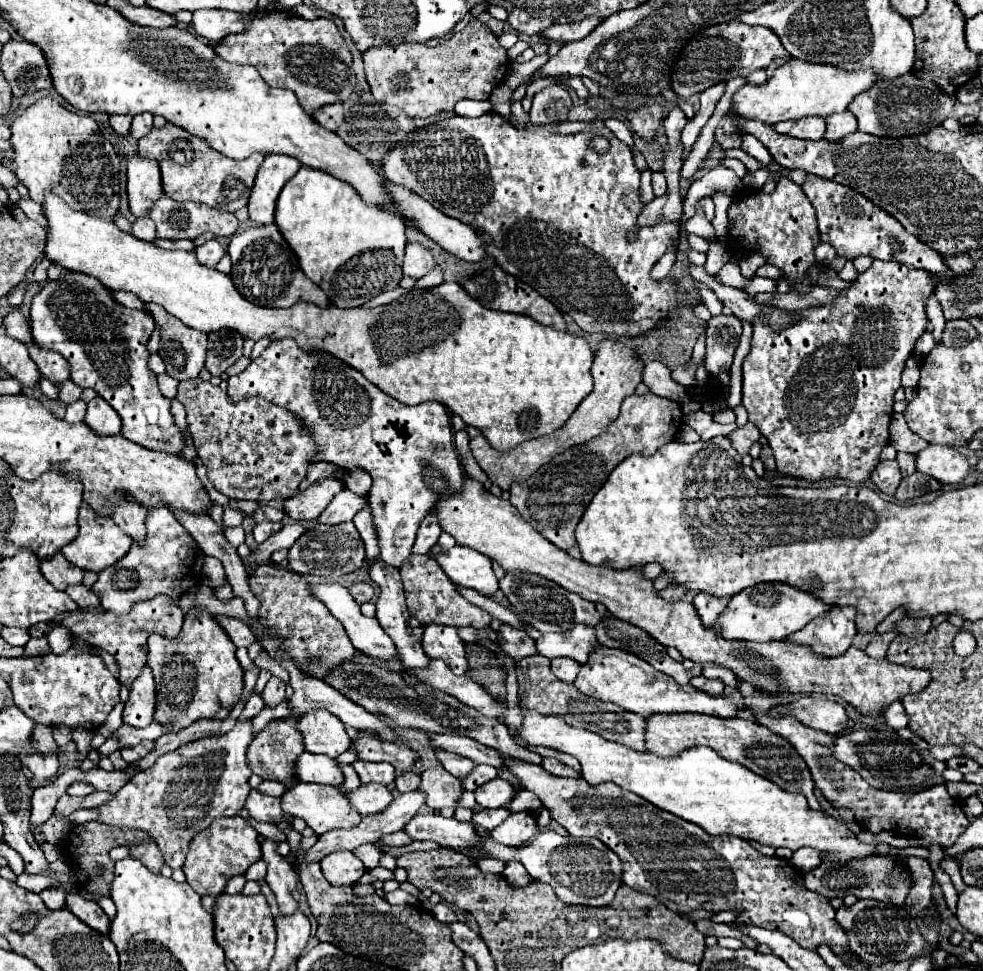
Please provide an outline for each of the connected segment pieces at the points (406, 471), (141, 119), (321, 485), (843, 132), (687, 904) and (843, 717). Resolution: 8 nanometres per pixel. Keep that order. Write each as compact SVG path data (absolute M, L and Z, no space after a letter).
M294 338L272 340L270 346L258 358L254 358L244 372L228 378L228 394L234 400L248 396L262 396L282 408L288 408L298 418L302 418L302 422L316 436L318 454L314 462L318 460L332 462L344 470L362 468L372 476L374 482L368 504L372 510L374 530L378 536L380 558L394 568L398 568L398 564L402 564L402 560L410 556L420 522L426 518L426 514L434 510L434 506L440 500L438 492L434 492L424 482L424 468L436 468L446 480L450 494L456 494L462 488L464 474L460 474L460 460L454 446L450 414L440 402L430 400L418 406L406 406L384 394L378 386L368 382L358 370L354 370L346 362L334 358L328 352L306 352L294 342Z
M138 114L138 116L134 116L134 120L132 120L132 128L130 128L130 134L138 140L138 138L142 138L142 136L146 136L148 132L150 132L150 128L152 128L152 114Z
M326 478L326 480L314 482L308 490L286 500L284 510L296 522L316 520L340 490L344 490L344 482L338 478Z
M850 110L842 114L830 114L830 118L826 118L826 124L826 140L840 140L856 130L856 118L850 114Z
M502 758L520 786L532 790L542 804L552 812L552 818L562 824L570 836L594 836L618 854L624 864L622 880L634 890L656 896L666 908L686 914L692 910L740 910L744 924L754 924L768 930L778 930L802 948L814 950L818 944L828 944L834 954L848 950L848 940L834 920L834 908L828 898L810 892L804 886L800 872L794 876L794 866L776 856L764 856L750 846L748 840L736 836L710 836L700 826L690 824L670 812L664 812L648 800L604 782L598 786L580 778L558 778L542 766Z
M804 696L792 704L780 706L782 710L774 710L776 714L792 714L798 720L802 720L802 724L822 730L826 734L840 734L842 728L848 722L848 714L846 708L834 700L820 700L814 696Z

